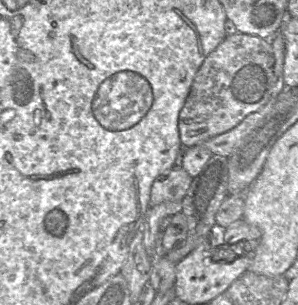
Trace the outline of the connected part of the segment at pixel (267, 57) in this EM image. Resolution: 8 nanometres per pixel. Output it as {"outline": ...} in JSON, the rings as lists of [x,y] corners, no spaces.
{"outline":[[[227,35],[199,68],[190,93],[179,113],[179,134],[184,149],[223,134],[246,116],[258,111],[272,97],[275,57],[270,39],[257,35]]]}

